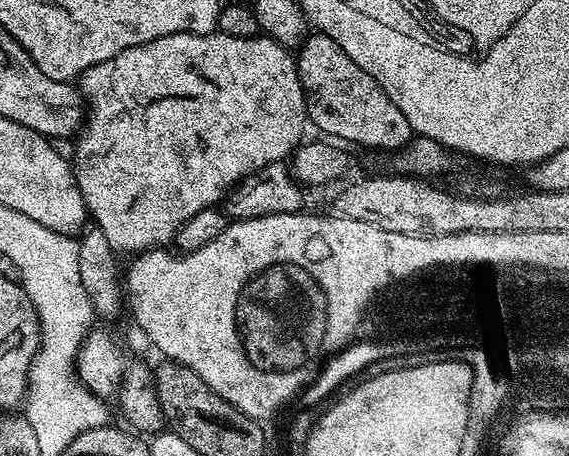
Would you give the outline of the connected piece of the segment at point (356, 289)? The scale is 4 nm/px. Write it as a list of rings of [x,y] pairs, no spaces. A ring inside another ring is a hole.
[[[300,212],[297,214],[274,214],[273,216],[261,216],[260,218],[241,218],[232,221],[217,236],[217,240],[209,240],[205,248],[197,248],[186,252],[174,252],[170,254],[167,248],[156,248],[144,250],[136,253],[130,259],[131,267],[125,270],[125,294],[131,297],[131,310],[135,313],[134,325],[144,330],[148,343],[152,347],[163,353],[164,359],[172,362],[179,362],[185,368],[197,372],[217,396],[221,396],[233,408],[237,408],[241,413],[248,414],[250,418],[264,420],[271,418],[291,397],[295,398],[315,379],[321,369],[324,360],[336,355],[356,337],[355,333],[360,333],[365,319],[368,317],[367,309],[372,309],[374,299],[372,294],[388,280],[411,274],[411,271],[419,270],[424,266],[431,266],[431,263],[454,263],[454,262],[498,262],[508,263],[516,260],[526,262],[547,262],[547,254],[539,258],[539,254],[527,254],[527,242],[519,238],[519,230],[513,232],[461,232],[460,234],[433,234],[424,236],[422,234],[402,234],[401,232],[385,232],[373,224],[365,224],[361,220],[349,220],[327,214],[307,214]]]

